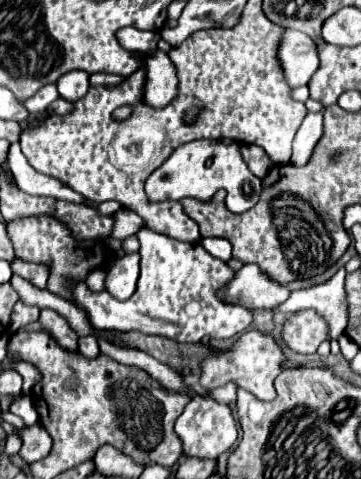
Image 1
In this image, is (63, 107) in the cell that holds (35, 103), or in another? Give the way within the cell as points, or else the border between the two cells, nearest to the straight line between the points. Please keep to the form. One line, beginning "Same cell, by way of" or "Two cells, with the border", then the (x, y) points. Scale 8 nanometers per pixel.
Two cells, with the border (46, 113), (49, 106), (58, 98), (60, 98), (60, 96)

